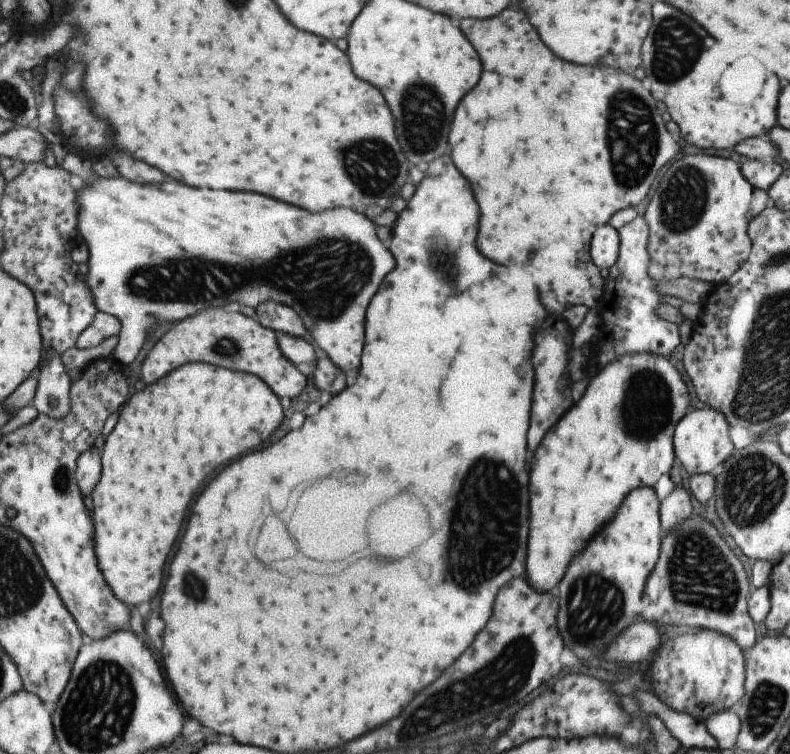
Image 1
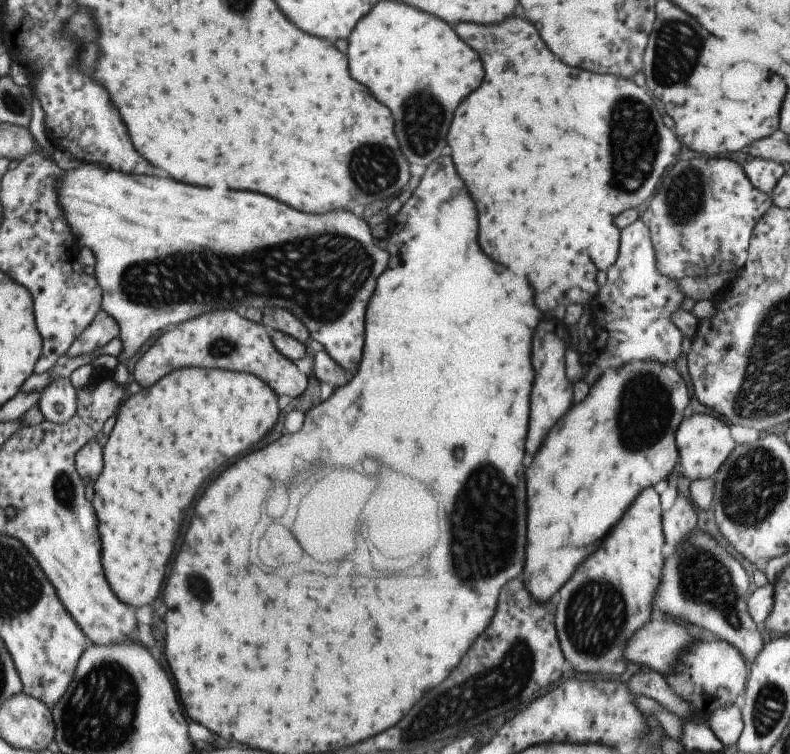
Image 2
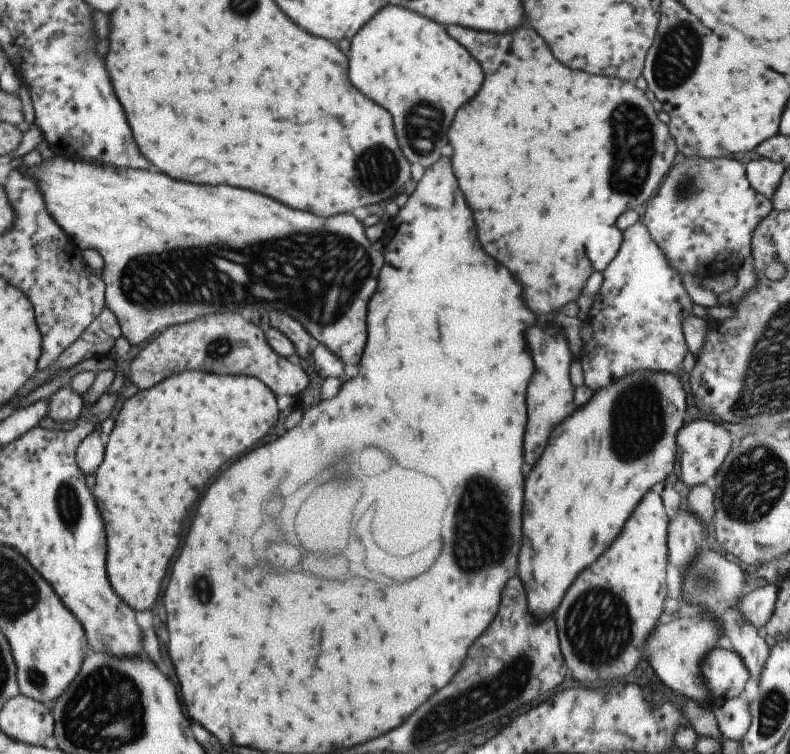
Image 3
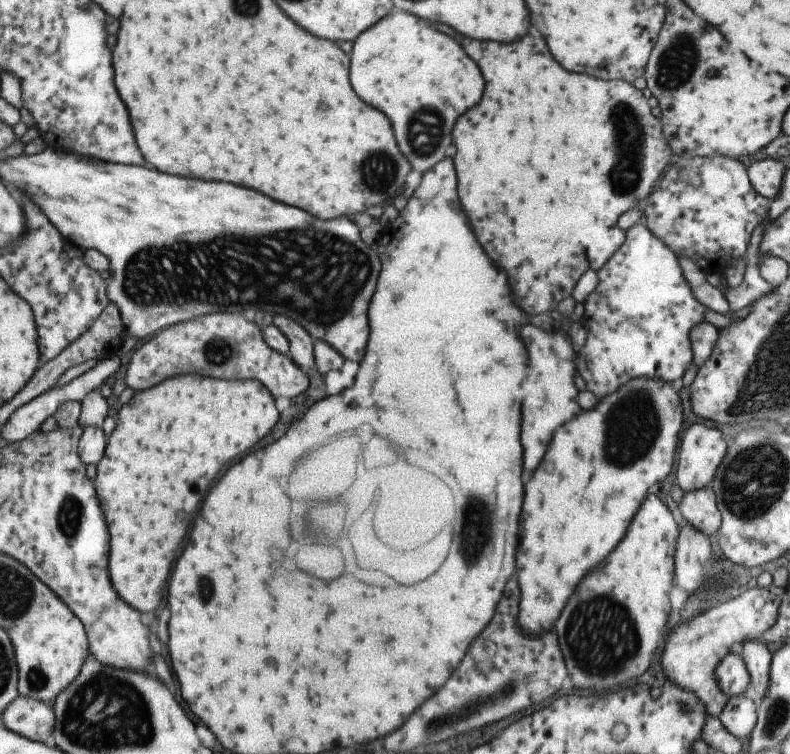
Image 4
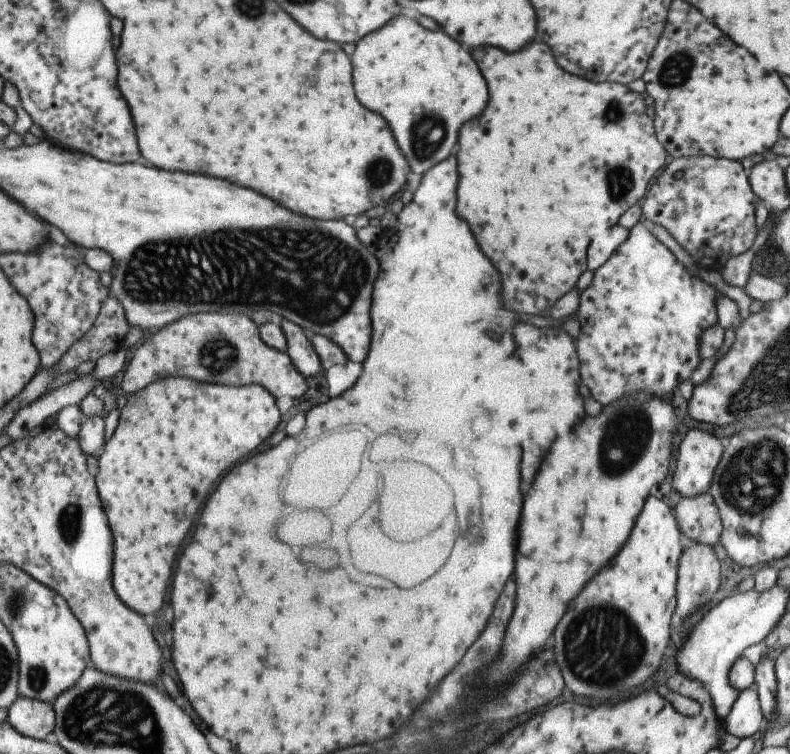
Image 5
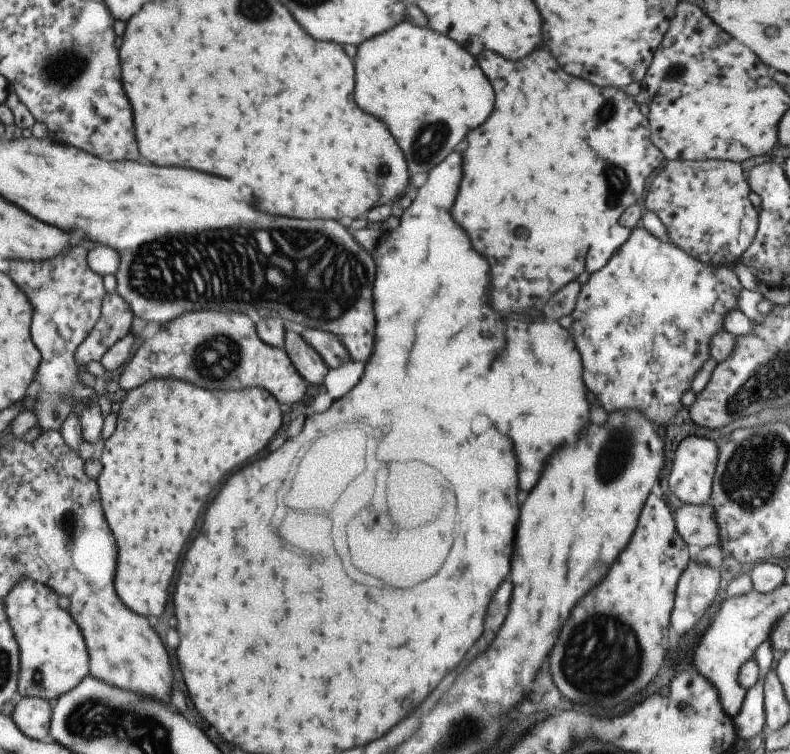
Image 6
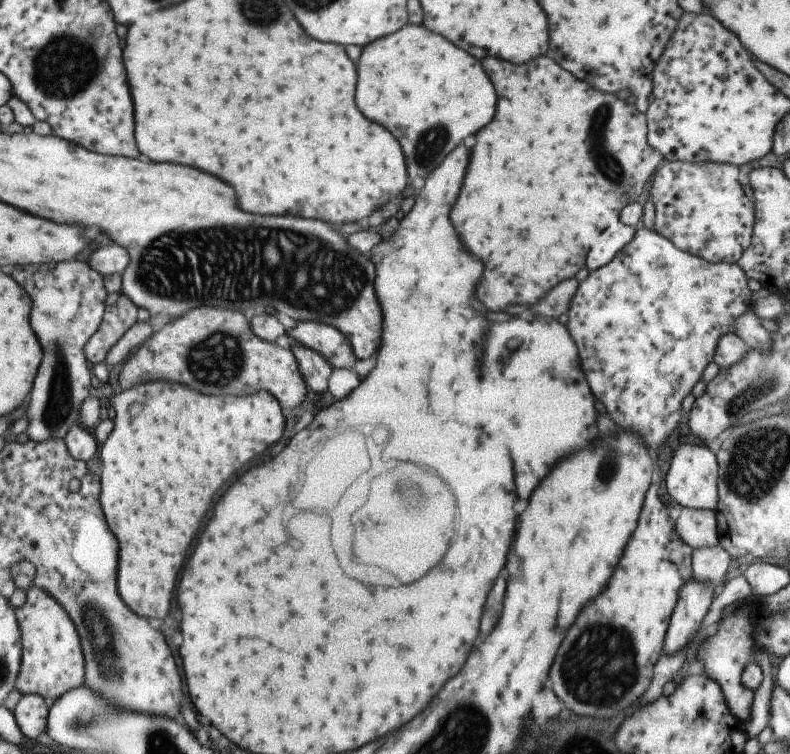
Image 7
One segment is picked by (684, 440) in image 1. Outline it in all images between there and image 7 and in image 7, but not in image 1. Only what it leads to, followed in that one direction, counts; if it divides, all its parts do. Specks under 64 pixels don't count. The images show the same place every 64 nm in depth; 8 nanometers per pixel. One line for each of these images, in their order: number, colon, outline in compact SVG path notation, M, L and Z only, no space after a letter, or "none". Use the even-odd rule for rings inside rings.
2: M691 414L689 418L683 418L679 428L675 430L675 444L677 444L681 474L691 482L713 478L713 474L717 474L719 466L729 456L729 452L735 448L735 442L729 436L729 426L723 420L717 420L715 416L709 414Z
3: M695 418L687 424L683 424L675 436L675 442L677 442L677 448L681 452L679 474L681 474L683 484L689 488L693 488L697 484L711 484L711 478L717 474L717 470L721 468L721 464L725 462L725 458L731 450L729 432L723 426L713 424L705 418Z
4: M691 424L679 438L677 484L687 494L707 488L727 454L723 434L705 424Z
5: M693 428L685 434L677 448L673 470L673 488L681 498L695 498L709 490L721 456L723 446L711 432Z
6: M687 436L679 448L675 450L671 470L669 470L669 490L689 506L703 506L711 504L711 490L713 490L713 474L719 460L719 446L703 436Z
7: M683 444L673 452L665 486L679 506L691 508L691 510L713 510L717 502L717 458L715 458L715 446L705 444Z

